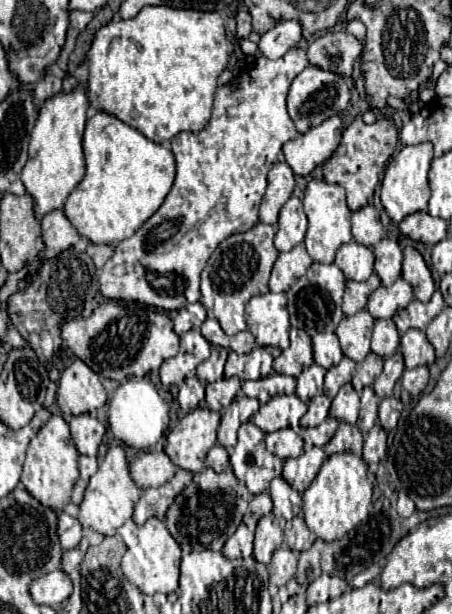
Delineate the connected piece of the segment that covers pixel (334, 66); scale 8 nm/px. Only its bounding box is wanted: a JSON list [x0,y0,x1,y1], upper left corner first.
[306,31,362,77]

